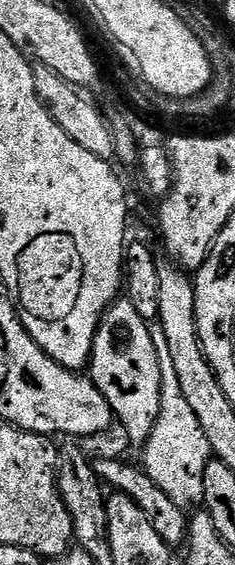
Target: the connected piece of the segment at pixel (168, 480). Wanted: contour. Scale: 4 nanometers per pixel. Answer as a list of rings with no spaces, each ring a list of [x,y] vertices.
[[[159,322],[150,324],[150,339],[153,341],[153,347],[157,348],[158,367],[161,370],[161,411],[150,439],[143,447],[145,457],[142,464],[153,483],[156,483],[165,495],[183,510],[188,510],[202,502],[204,473],[213,454],[196,412],[190,409],[190,404],[182,394],[169,341],[163,325]]]

